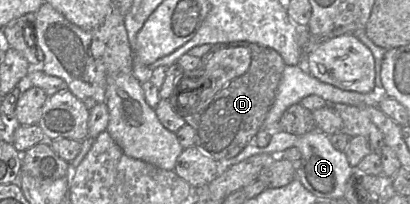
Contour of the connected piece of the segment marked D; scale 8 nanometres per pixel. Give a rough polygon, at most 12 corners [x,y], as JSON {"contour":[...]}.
{"contour":[[247,41],[210,44],[178,87],[204,75],[213,53],[246,47],[248,70],[182,118],[215,161],[238,155],[274,103],[286,64]]}

